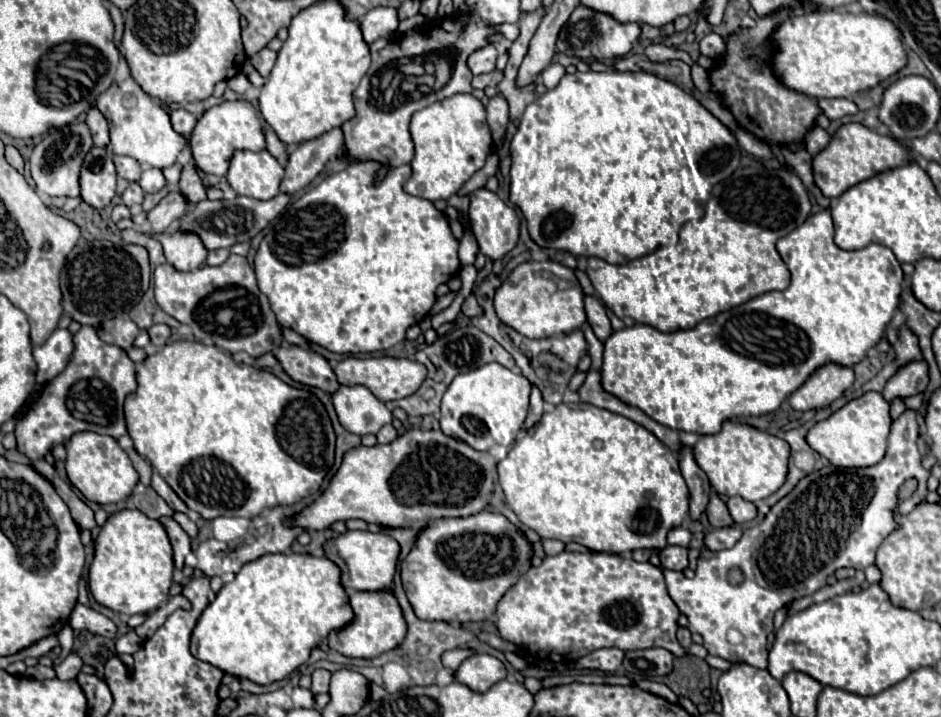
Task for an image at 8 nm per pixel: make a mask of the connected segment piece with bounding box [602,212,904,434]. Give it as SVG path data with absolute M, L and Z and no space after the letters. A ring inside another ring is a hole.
M818 212L814 216L810 216L800 228L796 228L794 232L790 232L788 236L780 238L776 242L776 250L780 252L784 264L790 268L792 280L790 286L782 292L766 292L762 296L756 296L748 302L744 302L742 306L736 306L728 312L722 312L714 318L702 320L696 328L690 330L678 330L678 332L660 332L648 324L636 324L632 328L622 328L618 332L614 332L606 342L604 342L604 364L602 364L602 386L606 392L612 392L614 396L618 396L622 402L640 408L644 414L648 414L650 418L654 418L658 424L664 424L672 430L684 430L684 432L696 432L696 434L716 434L720 432L722 422L732 420L732 418L742 418L742 416L762 416L762 414L770 414L776 412L782 404L782 400L786 396L790 396L794 390L798 390L810 374L814 374L820 366L826 364L838 364L838 366L854 366L858 362L862 362L866 358L866 352L870 348L874 348L882 336L886 326L890 324L898 302L900 302L900 286L904 280L900 262L894 258L892 250L880 244L870 244L868 248L862 250L842 250L834 244L834 224L830 218L830 212Z

